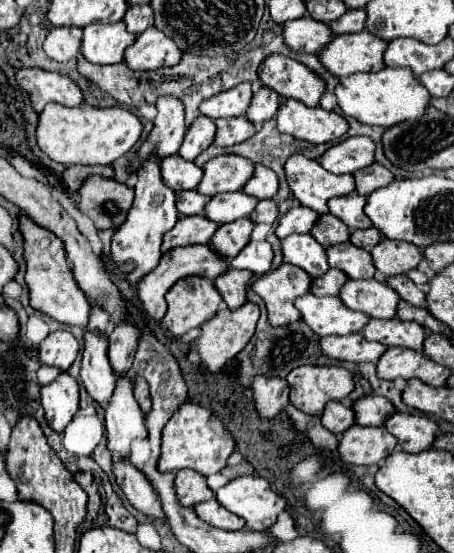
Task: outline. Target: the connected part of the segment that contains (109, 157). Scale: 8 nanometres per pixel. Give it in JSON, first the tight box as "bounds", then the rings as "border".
{"bounds":[35,103,141,165],"border":[[[49,103],[39,113],[35,137],[37,147],[61,165],[111,165],[129,153],[141,137],[141,129],[141,121],[123,107],[63,107]]]}

